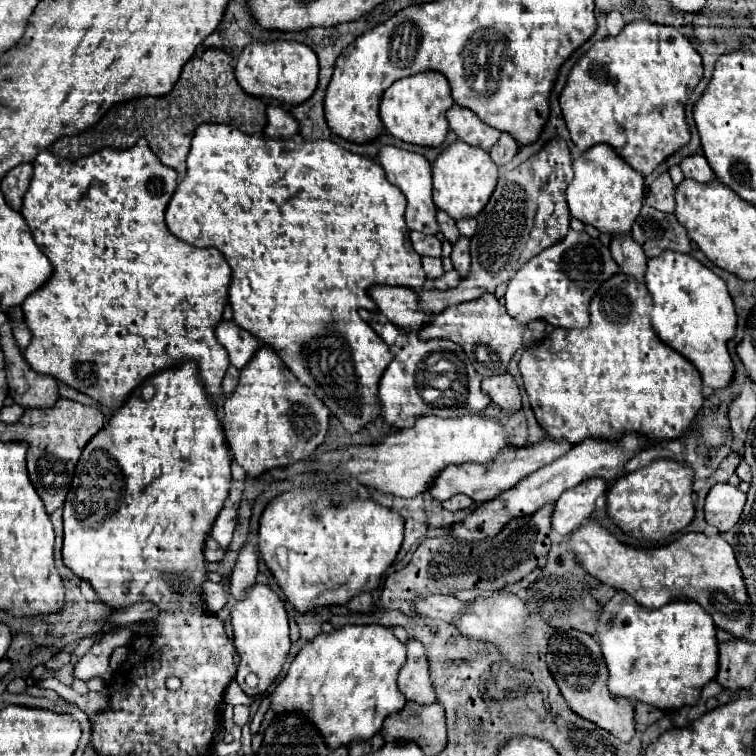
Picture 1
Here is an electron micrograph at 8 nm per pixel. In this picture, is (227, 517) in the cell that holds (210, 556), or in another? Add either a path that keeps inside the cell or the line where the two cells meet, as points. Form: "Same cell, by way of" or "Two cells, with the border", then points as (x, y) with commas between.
Two cells, with the border (210, 535), (217, 541), (217, 544), (224, 551), (227, 552)

